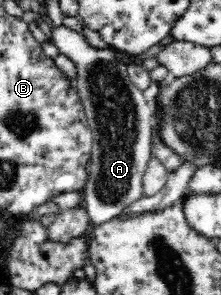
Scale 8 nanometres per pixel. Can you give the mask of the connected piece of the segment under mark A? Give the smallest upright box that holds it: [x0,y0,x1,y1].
[51,24,155,224]

